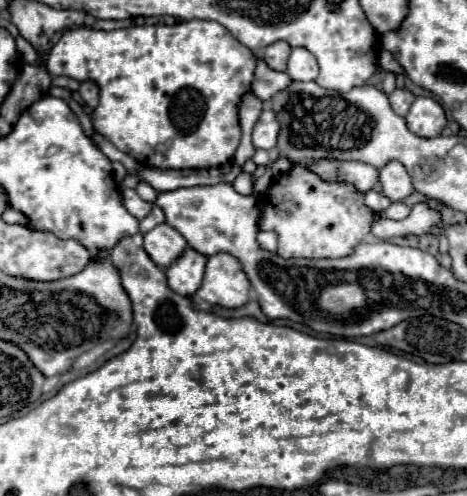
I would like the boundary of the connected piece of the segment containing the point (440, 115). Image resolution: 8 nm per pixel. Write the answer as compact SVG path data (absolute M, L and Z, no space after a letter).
M417 97L405 119L407 127L419 137L437 137L447 125L445 111L431 97Z

